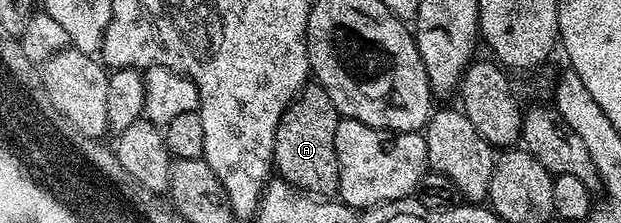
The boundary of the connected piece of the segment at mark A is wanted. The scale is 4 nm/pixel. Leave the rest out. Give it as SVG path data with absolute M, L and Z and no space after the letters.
M308 83L299 90L295 100L287 106L287 110L281 115L279 126L275 132L275 156L274 168L279 169L278 176L287 184L295 186L300 191L306 191L311 195L318 195L327 199L339 192L339 160L335 150L335 132L337 123L341 120L339 112L333 107L333 99L318 83Z

